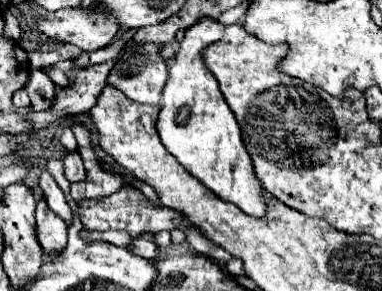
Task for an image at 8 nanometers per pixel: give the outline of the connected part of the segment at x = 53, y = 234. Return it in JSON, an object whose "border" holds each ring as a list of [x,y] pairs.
{"border":[[[46,203],[36,205],[36,237],[44,251],[44,257],[48,257],[50,253],[60,253],[68,243],[66,223],[56,217],[46,207]]]}

